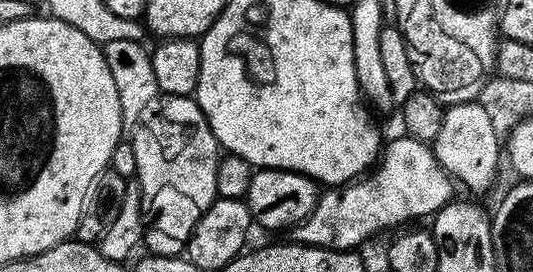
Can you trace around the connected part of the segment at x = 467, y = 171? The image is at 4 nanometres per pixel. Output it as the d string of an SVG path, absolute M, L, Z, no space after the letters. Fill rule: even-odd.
M477 100L447 105L445 111L446 115L444 116L444 125L440 128L440 136L436 136L436 140L432 144L436 160L446 169L446 173L455 183L463 182L470 190L488 189L498 174L498 158L500 162L500 137L492 128L491 118L484 112L484 108Z

